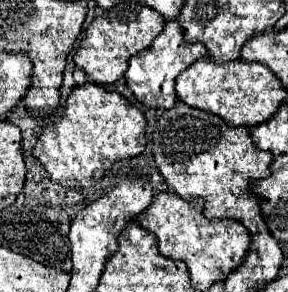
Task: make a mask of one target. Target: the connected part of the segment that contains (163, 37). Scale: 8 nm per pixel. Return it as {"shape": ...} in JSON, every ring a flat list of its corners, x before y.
{"shape":[[169,20,163,28,163,32,151,42,149,48,143,52,131,56,129,68,125,72,127,88,135,94,135,98,149,106,149,108,171,108,177,102,177,92,175,92,175,78,181,74,185,68,189,68,195,60,207,56,207,48,203,44,187,44,183,38,179,24,175,20]]}

